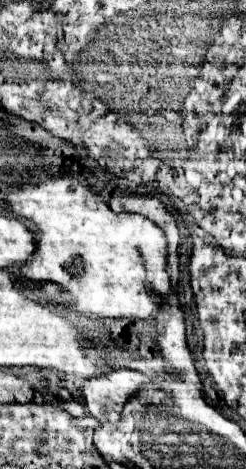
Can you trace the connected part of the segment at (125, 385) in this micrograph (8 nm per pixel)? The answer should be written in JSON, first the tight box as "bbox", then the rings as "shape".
{"bbox":[80,370,148,422],"shape":[[[116,370],[98,378],[88,378],[80,386],[82,400],[92,418],[104,422],[118,420],[122,406],[130,394],[148,384],[148,378],[134,370]]]}

